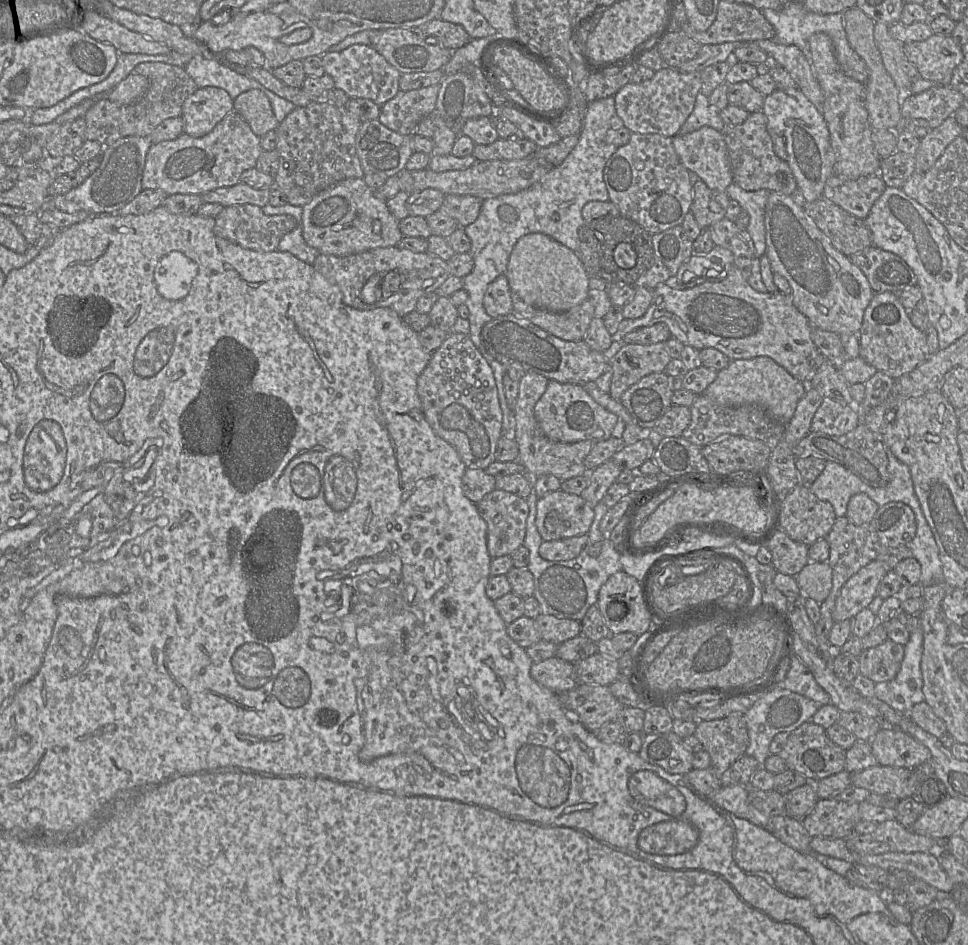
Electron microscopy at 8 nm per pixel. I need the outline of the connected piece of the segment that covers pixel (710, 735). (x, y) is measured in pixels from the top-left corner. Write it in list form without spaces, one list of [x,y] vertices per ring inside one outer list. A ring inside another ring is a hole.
[[[732,712],[724,718],[697,721],[694,735],[709,753],[710,767],[725,784],[728,769],[745,754],[749,743],[745,713]]]

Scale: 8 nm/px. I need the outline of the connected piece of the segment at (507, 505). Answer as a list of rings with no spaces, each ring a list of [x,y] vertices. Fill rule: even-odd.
[[[494,489],[476,505],[486,524],[490,558],[511,556],[524,543],[529,514],[527,500],[513,493]]]

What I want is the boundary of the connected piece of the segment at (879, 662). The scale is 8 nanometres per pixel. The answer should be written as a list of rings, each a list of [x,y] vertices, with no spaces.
[[[887,639],[883,644],[861,652],[859,672],[875,683],[890,681],[899,672],[903,657],[904,646]]]

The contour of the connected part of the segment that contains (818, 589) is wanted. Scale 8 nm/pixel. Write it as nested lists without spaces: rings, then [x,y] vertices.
[[[810,561],[793,576],[801,595],[820,604],[828,597],[832,587],[832,569],[827,562]]]

